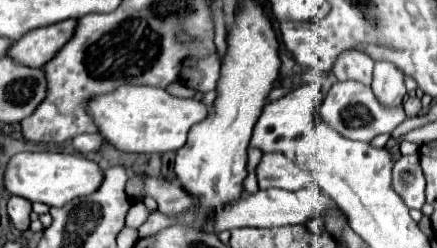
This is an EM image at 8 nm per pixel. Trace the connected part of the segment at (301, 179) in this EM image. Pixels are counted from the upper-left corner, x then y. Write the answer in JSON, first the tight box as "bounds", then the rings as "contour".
{"bounds":[255,154,313,190],"contour":[[[263,154],[261,162],[255,168],[259,188],[283,188],[283,190],[297,190],[313,182],[303,168],[295,166],[283,154]]]}

